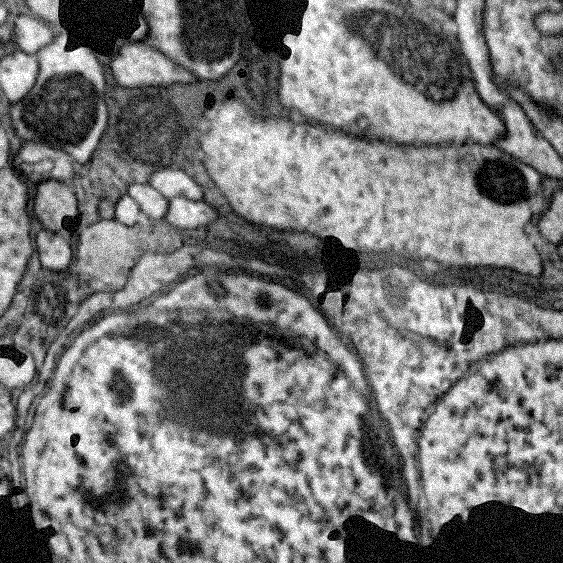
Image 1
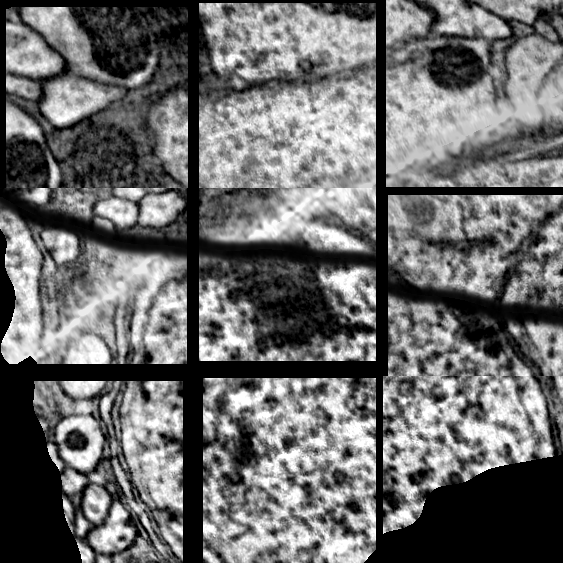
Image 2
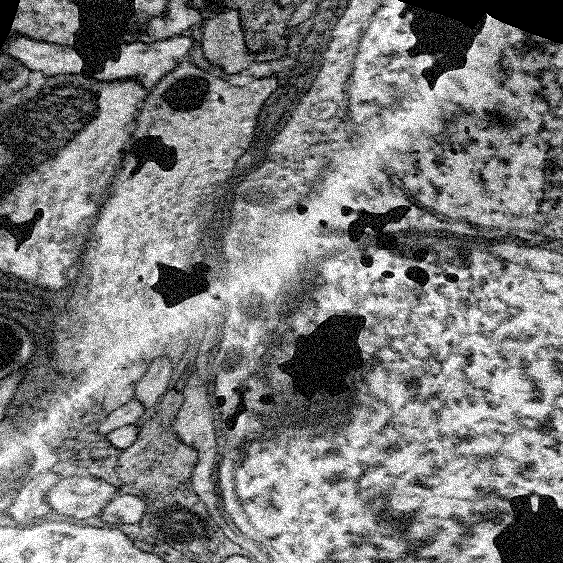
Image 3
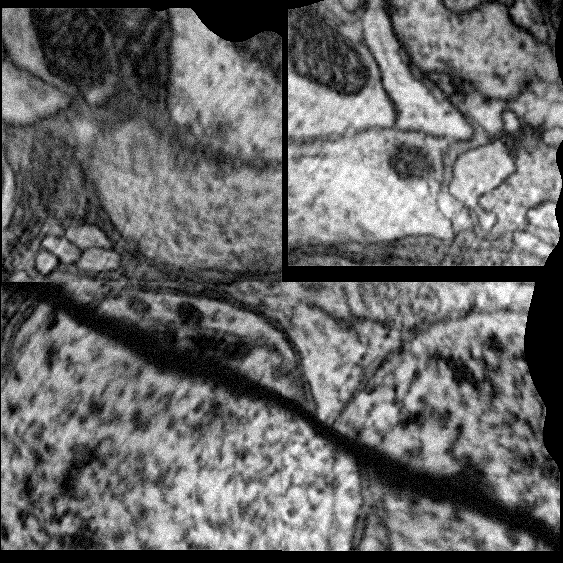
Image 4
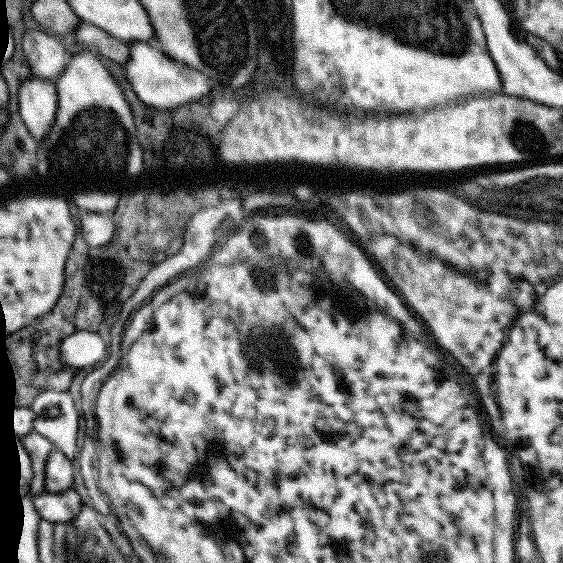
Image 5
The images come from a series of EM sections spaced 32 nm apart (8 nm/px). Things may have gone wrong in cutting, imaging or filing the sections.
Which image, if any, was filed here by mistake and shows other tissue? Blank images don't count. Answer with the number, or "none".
none

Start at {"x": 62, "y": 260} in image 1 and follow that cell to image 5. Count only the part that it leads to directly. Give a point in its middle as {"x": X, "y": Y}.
{"x": 97, "y": 230}

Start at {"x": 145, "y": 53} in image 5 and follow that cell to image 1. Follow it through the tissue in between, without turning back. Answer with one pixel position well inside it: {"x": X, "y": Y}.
{"x": 136, "y": 65}

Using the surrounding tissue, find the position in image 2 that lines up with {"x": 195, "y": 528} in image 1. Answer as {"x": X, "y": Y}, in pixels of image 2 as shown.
{"x": 332, "y": 460}

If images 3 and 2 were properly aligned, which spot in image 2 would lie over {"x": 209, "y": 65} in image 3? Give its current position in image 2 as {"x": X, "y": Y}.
{"x": 497, "y": 63}

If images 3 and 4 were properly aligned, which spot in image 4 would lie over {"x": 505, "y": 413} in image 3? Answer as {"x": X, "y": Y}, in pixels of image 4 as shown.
{"x": 192, "y": 510}

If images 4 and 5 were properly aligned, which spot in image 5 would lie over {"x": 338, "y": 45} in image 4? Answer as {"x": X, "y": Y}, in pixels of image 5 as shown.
{"x": 440, "y": 3}

